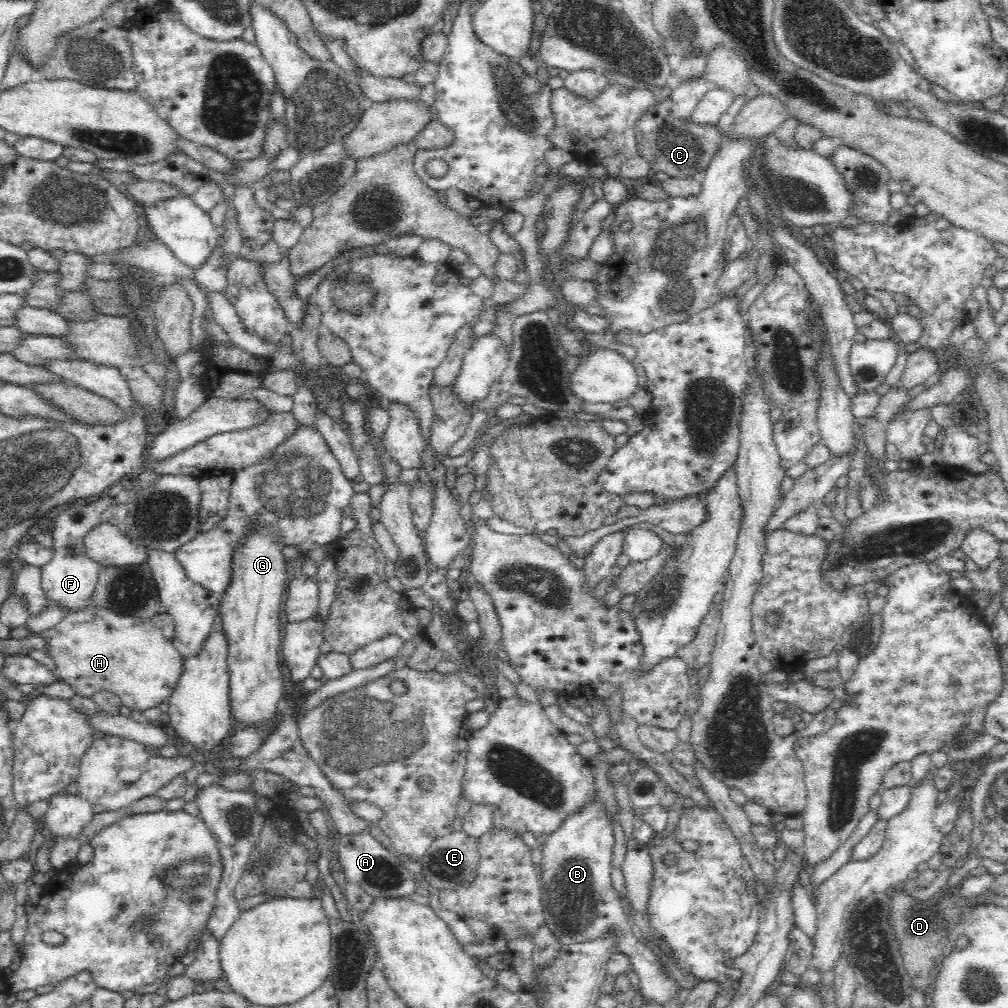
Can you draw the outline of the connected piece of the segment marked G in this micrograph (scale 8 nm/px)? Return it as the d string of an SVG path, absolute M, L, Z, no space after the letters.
M252 535L236 554L236 574L232 582L220 597L220 614L223 629L228 639L228 668L229 668L229 701L231 718L239 727L252 727L252 731L260 735L260 744L267 742L268 734L278 724L278 708L276 704L282 698L284 680L280 670L280 652L283 636L280 636L280 600L282 600L283 587L287 580L285 570L286 558L282 548L276 543L269 542L264 535Z

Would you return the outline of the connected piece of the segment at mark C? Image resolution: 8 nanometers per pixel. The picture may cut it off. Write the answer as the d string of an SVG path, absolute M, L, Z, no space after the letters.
M657 103L644 110L636 121L637 152L649 162L651 171L662 171L667 176L702 176L722 143L720 129L715 125L698 125L688 119L674 119L667 104Z

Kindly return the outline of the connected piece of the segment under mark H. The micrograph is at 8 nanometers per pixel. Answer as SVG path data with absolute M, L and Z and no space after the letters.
M88 605L66 615L56 627L39 634L45 639L46 653L54 660L58 680L72 686L78 696L94 696L98 690L109 690L118 695L123 706L132 711L144 711L158 707L160 702L169 700L183 670L183 656L154 625L153 620L142 617L122 616L112 610Z

